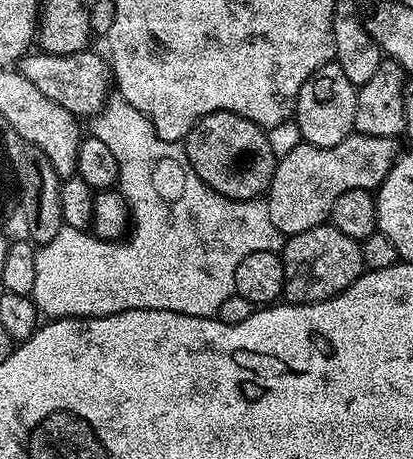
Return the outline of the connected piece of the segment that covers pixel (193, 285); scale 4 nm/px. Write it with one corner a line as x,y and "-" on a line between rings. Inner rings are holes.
121,98
108,99
103,107
90,117
89,123
91,123
90,135
101,138
101,142
105,142
105,146
109,146
109,150
113,150
113,158
117,158
117,166
119,167
118,191
122,192
128,204
137,206
133,212
133,227
130,229
125,242
97,240
90,234
84,235
84,240
71,240
72,233
64,230
57,234
57,238
53,238
48,244
42,245
35,254
37,270
33,274
33,290
30,294
31,299
35,302
35,307
47,318
108,316
125,310
141,310
142,308
169,310
170,312
189,314
190,316
214,317
215,311
221,306
221,302
225,302
225,298
229,298
235,291
234,271
237,270
238,263
243,258
249,258
254,251
278,253
285,243
284,237
279,235
277,226
273,226
273,222
269,222
269,210
266,203
259,202
259,204
255,204
254,199
230,200
222,196
220,192
212,190
208,184
201,182
201,178
197,178
197,174
187,157
184,145
174,140
160,140
154,126
145,118
145,114
133,110
133,106
129,106

